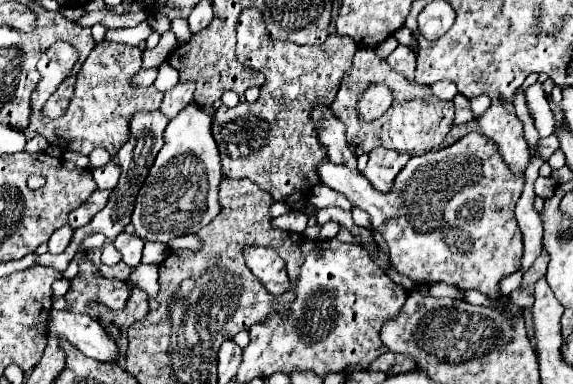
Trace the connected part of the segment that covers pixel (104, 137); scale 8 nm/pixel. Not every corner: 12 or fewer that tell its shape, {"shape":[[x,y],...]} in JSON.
{"shape":[[101,43],[89,53],[63,117],[41,117],[37,87],[27,139],[63,151],[117,155],[129,115],[163,93],[133,87],[141,51]]}

